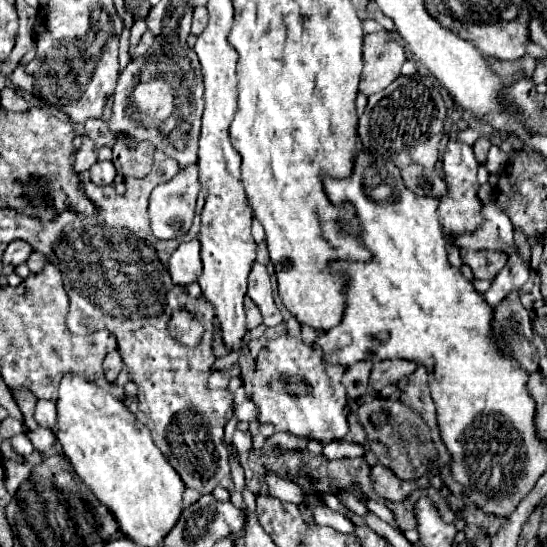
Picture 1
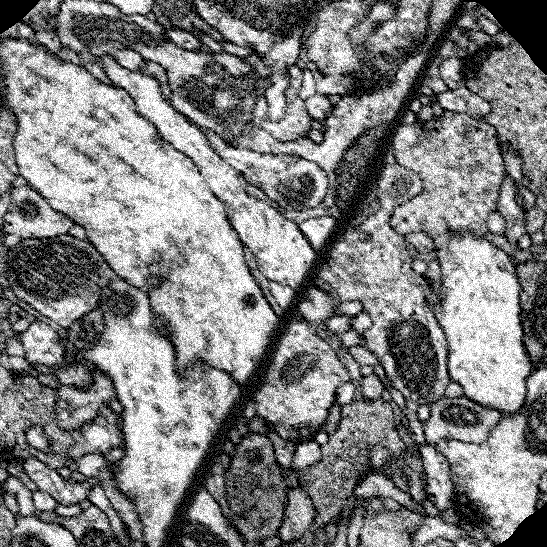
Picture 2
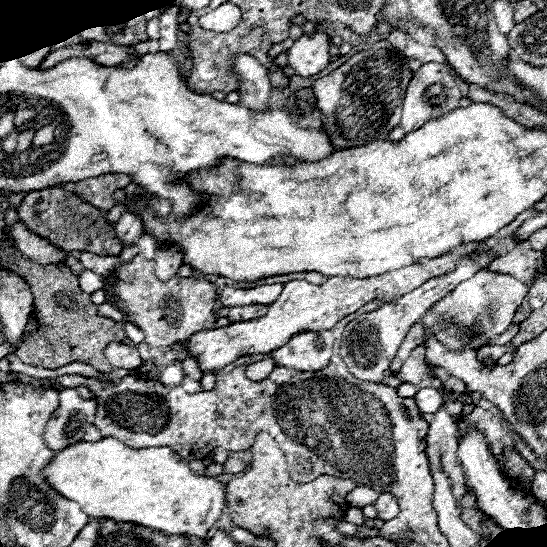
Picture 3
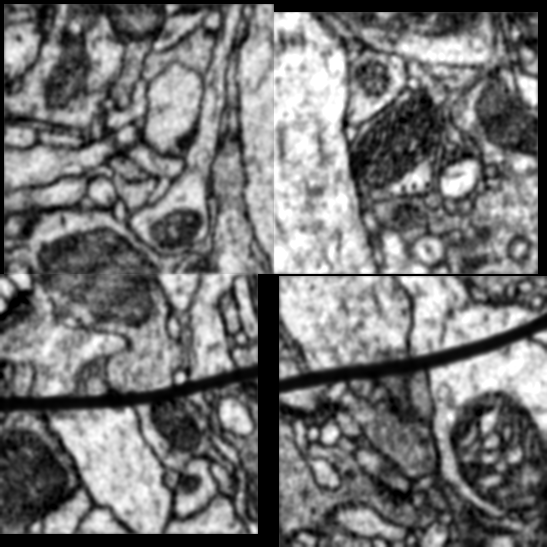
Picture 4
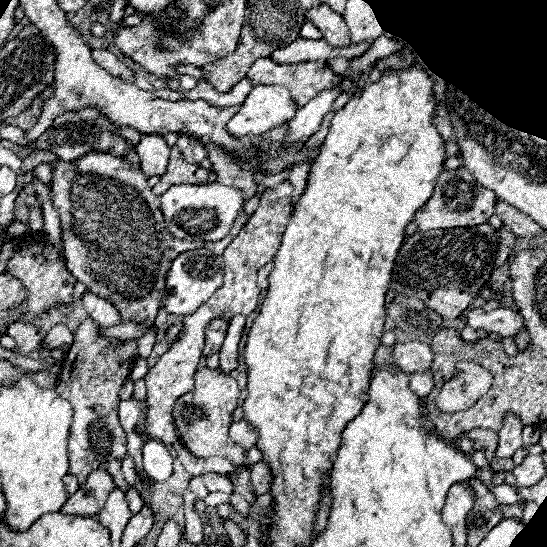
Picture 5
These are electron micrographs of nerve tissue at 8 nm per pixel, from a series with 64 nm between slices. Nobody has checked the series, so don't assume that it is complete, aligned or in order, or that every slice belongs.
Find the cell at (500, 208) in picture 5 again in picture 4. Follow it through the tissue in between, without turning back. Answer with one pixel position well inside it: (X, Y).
(454, 78)

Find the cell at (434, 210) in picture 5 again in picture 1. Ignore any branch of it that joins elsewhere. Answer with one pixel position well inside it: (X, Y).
(382, 57)

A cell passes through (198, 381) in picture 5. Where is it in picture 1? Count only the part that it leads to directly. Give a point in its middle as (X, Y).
(295, 391)

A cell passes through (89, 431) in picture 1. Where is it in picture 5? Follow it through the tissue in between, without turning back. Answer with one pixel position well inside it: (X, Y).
(30, 429)

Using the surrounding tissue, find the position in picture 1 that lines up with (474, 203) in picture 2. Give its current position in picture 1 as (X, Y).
(45, 376)

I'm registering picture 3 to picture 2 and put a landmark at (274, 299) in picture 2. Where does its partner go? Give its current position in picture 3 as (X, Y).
(270, 281)

